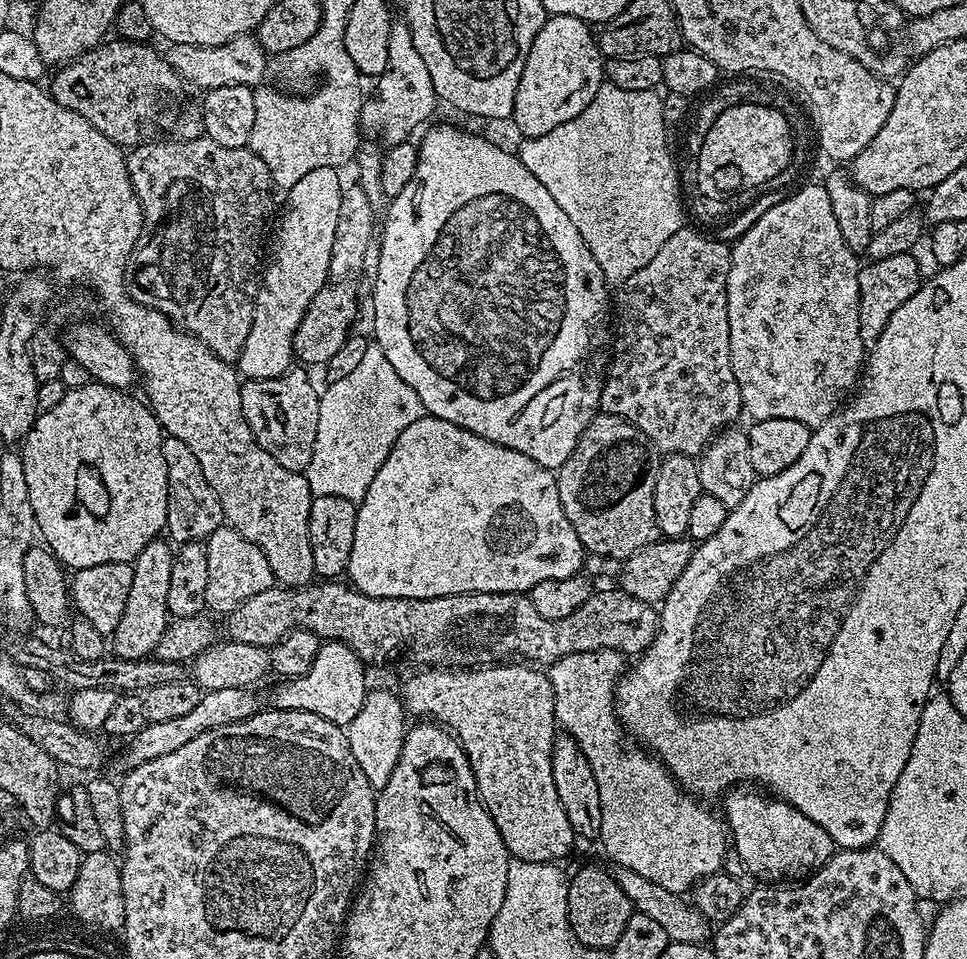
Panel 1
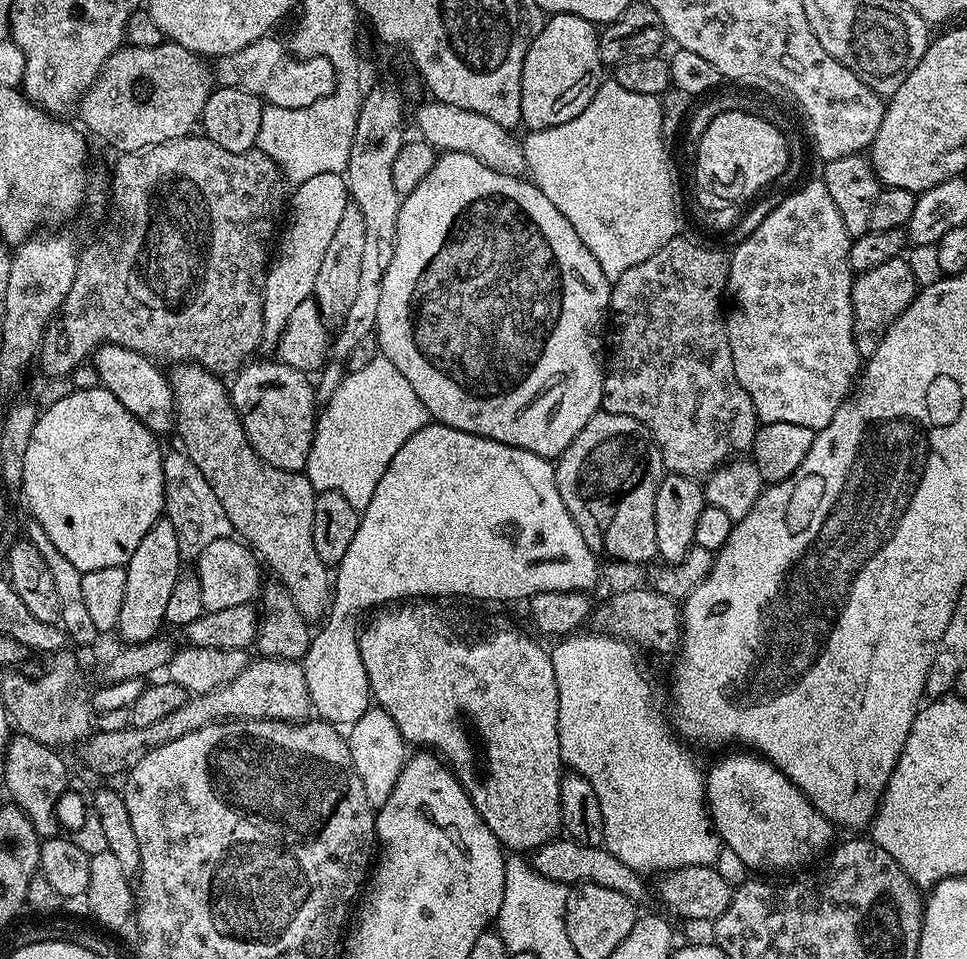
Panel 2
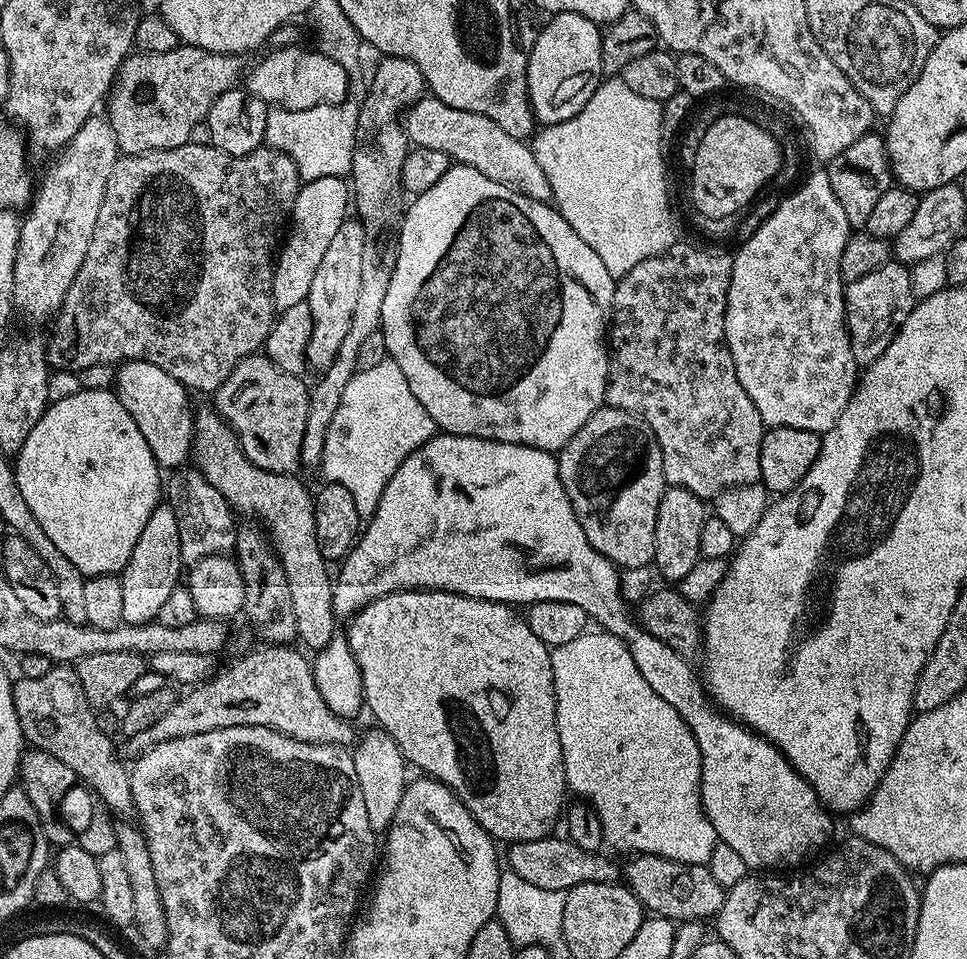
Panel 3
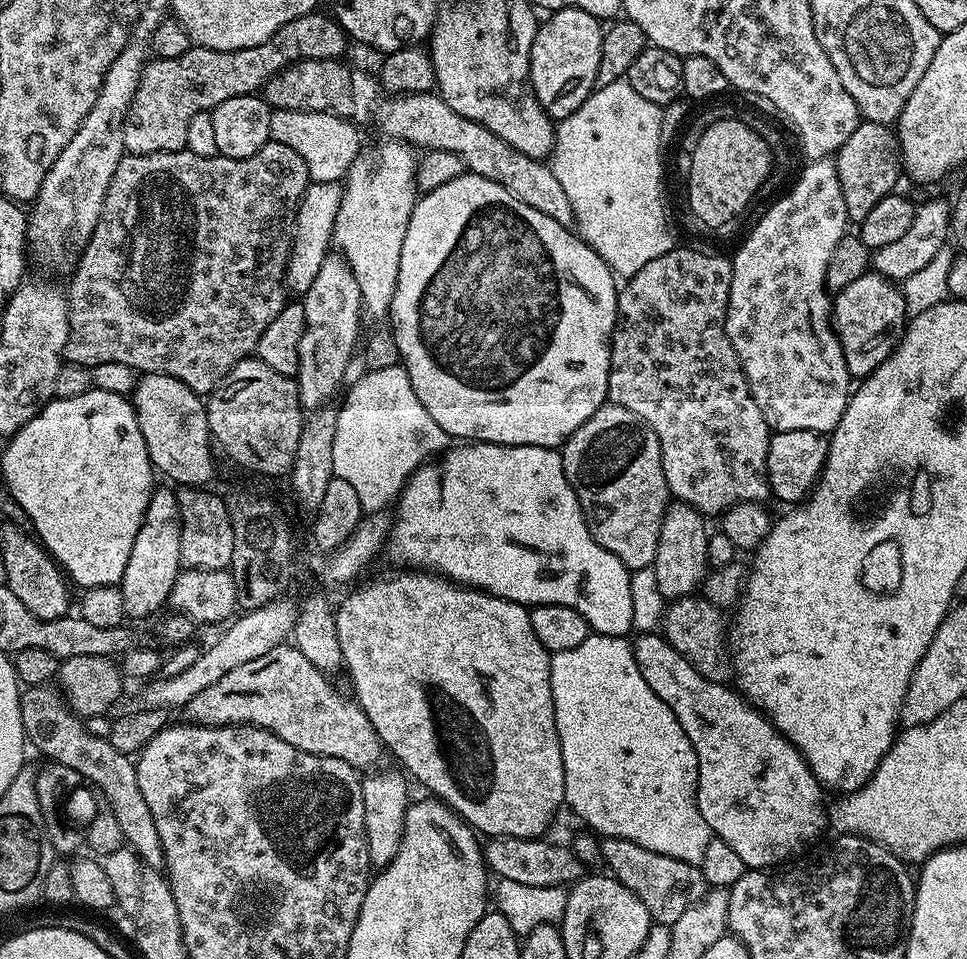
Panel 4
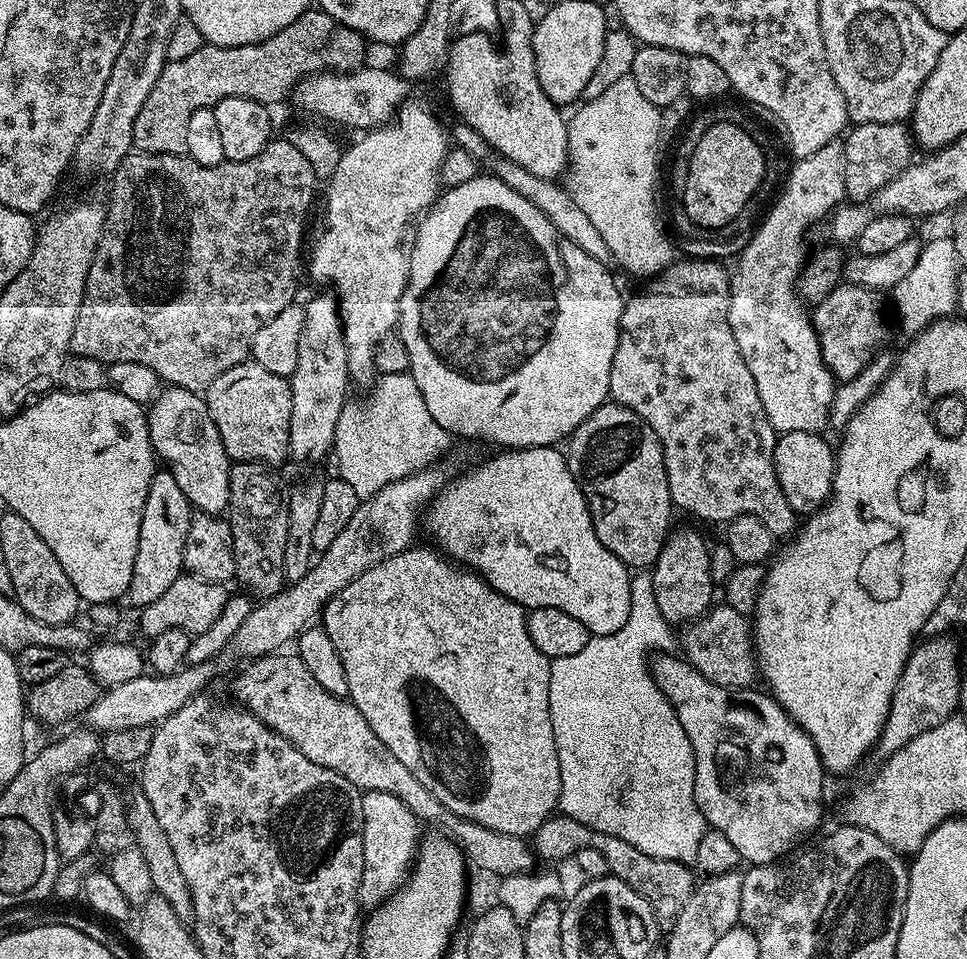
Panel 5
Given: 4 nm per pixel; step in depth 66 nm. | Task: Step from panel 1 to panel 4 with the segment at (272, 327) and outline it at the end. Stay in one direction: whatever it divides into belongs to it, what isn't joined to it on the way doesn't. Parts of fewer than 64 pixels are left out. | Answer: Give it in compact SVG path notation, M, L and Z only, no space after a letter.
M309 183L298 206L296 226L292 230L292 253L288 256L288 265L284 271L284 286L289 293L303 294L310 290L314 278L318 278L318 270L322 270L322 262L330 255L333 247L334 222L338 218L341 202L342 188L339 183Z

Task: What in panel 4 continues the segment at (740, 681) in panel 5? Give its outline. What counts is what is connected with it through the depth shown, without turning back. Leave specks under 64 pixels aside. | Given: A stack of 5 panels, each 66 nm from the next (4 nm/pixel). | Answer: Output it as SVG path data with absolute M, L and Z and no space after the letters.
M695 595L671 601L662 612L662 635L670 646L678 654L684 655L705 678L719 682L730 672L730 652L726 647L724 616L725 613L715 604Z

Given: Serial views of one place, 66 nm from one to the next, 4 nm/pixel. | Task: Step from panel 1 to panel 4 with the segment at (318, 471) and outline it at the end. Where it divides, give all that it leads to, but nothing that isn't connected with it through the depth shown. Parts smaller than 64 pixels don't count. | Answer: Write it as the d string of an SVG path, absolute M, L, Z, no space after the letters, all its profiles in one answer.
M400 364L363 375L336 412L333 474L354 486L367 514L385 511L399 497L409 476L429 458L439 457L449 447L450 438L426 414L426 406L418 402L418 394L414 394L414 386L410 386L410 378Z

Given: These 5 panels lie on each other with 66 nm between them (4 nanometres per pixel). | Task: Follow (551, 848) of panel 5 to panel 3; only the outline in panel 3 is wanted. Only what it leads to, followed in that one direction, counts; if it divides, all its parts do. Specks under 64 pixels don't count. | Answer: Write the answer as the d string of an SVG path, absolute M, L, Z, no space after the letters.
M633 855L622 868L625 883L653 915L666 917L673 922L713 919L724 904L725 889L714 880L705 864L680 863L660 855Z

